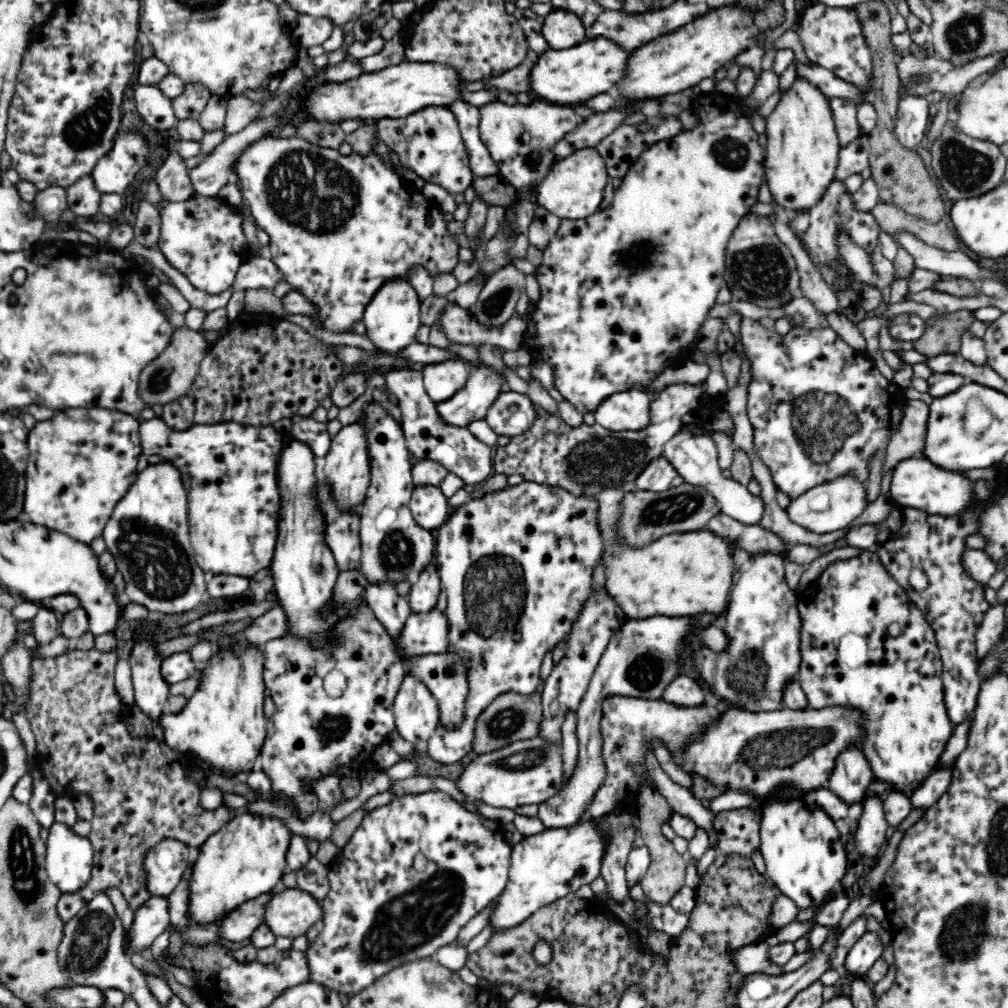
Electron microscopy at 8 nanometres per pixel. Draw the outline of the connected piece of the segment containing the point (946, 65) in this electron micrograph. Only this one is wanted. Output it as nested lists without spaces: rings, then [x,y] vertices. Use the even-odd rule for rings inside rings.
[[[994,52],[991,56],[986,58],[980,58],[980,60],[972,61],[962,68],[955,68],[952,66],[952,62],[946,60],[940,60],[936,56],[926,58],[924,60],[918,60],[912,55],[902,56],[897,61],[897,71],[899,72],[899,78],[901,81],[901,89],[899,94],[901,97],[908,95],[916,95],[918,97],[924,97],[925,100],[933,92],[953,92],[960,95],[962,90],[966,89],[969,84],[977,79],[980,80],[980,76],[987,71],[996,69],[1001,64],[1001,59],[1004,54]]]

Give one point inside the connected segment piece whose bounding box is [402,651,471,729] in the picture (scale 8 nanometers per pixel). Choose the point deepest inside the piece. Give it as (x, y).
(446, 676)

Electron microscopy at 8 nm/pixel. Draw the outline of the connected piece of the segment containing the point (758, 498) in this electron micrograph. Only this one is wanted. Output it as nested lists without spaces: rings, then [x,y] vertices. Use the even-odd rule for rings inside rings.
[[[684,425],[684,428],[680,428],[668,442],[664,443],[662,456],[672,464],[686,483],[702,487],[712,494],[722,514],[734,518],[745,526],[762,526],[765,518],[764,495],[750,493],[747,486],[730,478],[719,467],[719,452],[716,443],[710,433],[697,434]]]

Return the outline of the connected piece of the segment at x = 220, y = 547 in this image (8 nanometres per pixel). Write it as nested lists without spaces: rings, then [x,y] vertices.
[[[158,417],[141,421],[139,435],[146,457],[158,455],[161,461],[172,464],[180,471],[187,492],[190,541],[200,568],[207,574],[210,572],[209,575],[234,574],[248,580],[258,571],[270,569],[282,522],[279,458],[291,436],[276,430],[273,425],[252,426],[234,421],[192,424],[190,428],[178,432]]]

